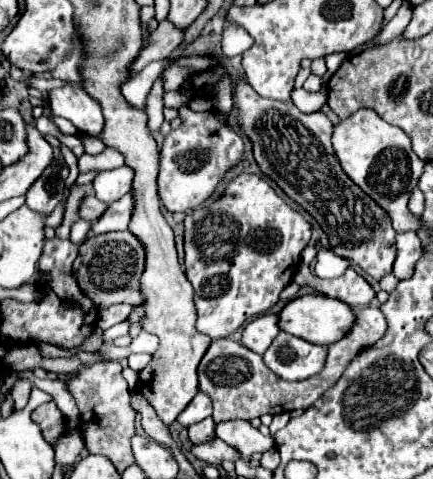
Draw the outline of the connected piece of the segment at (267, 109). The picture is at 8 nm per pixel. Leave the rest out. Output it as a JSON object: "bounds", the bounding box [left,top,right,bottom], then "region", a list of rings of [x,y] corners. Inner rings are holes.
{"bounds":[233,79,395,281],"region":[[[245,79],[237,83],[233,101],[239,107],[239,123],[253,143],[261,171],[321,225],[333,253],[353,261],[377,281],[391,273],[395,261],[395,229],[391,227],[389,215],[343,173],[331,147],[333,123],[321,111],[307,115],[291,101],[283,103],[259,97]]]}

